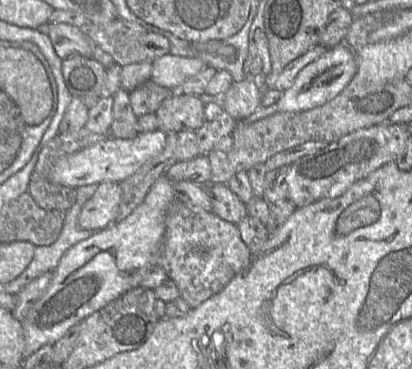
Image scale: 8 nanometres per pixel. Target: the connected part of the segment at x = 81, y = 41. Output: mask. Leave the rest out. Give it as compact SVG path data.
M48 23L48 36L56 54L62 59L73 54L93 58L92 47L86 35L80 28L67 23Z

